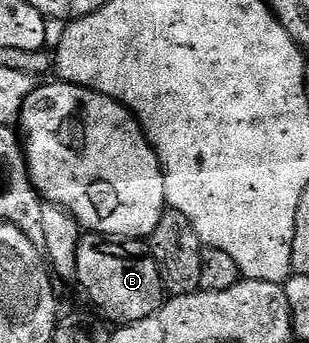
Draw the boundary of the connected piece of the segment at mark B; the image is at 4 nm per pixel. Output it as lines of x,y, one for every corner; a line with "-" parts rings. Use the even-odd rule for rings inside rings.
96,233
82,234
76,282
81,283
86,297
113,325
143,321
143,317
151,317
151,313
158,311
167,299
159,265
155,265
155,257
149,251
148,242
140,239
118,239

